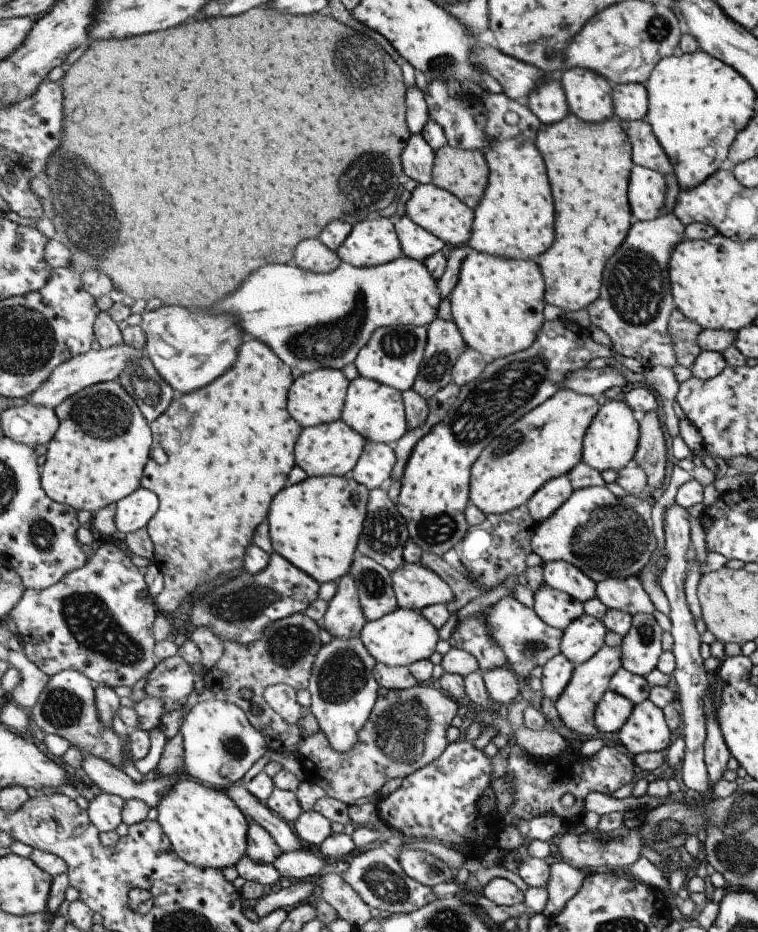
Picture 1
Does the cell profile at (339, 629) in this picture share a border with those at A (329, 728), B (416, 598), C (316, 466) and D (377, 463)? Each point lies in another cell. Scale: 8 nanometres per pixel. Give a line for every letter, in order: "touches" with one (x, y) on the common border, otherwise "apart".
A: touches (346, 637)
B: apart
C: apart
D: apart

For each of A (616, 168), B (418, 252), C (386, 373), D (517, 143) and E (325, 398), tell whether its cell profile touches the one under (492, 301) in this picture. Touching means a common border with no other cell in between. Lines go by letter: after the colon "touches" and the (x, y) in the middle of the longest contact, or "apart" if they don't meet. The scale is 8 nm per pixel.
A: touches (544, 280)
B: apart
C: apart
D: touches (500, 255)
E: apart

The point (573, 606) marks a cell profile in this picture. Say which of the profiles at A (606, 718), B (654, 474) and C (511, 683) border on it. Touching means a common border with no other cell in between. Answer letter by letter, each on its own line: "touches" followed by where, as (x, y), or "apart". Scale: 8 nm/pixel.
A: apart
B: apart
C: apart

